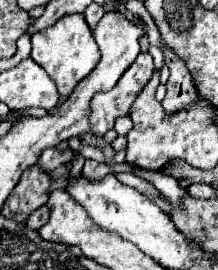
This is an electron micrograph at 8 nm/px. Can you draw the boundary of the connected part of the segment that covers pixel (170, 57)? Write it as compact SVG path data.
M164 47L164 63L170 69L170 79L166 83L166 97L162 107L166 113L176 113L200 97L186 63L182 63L182 59L170 47Z

